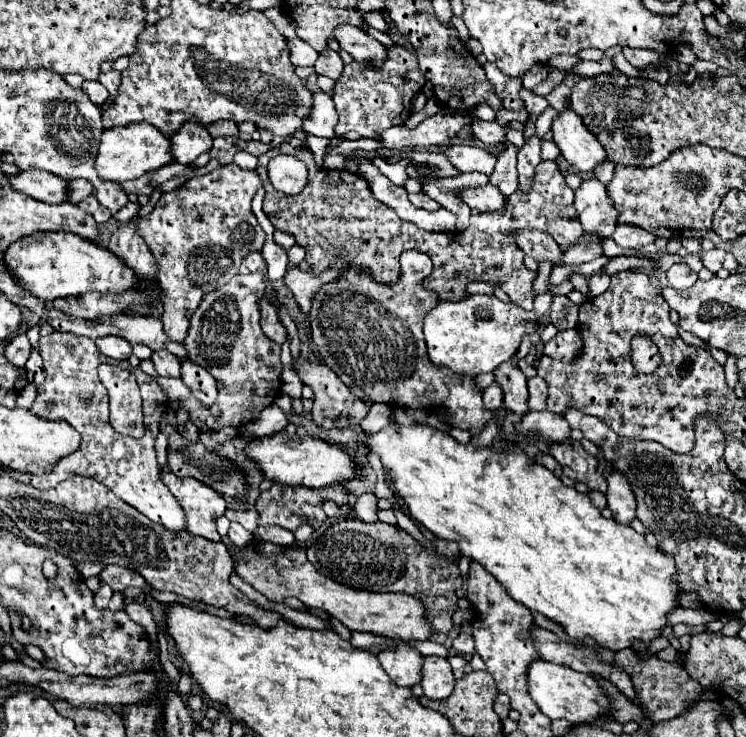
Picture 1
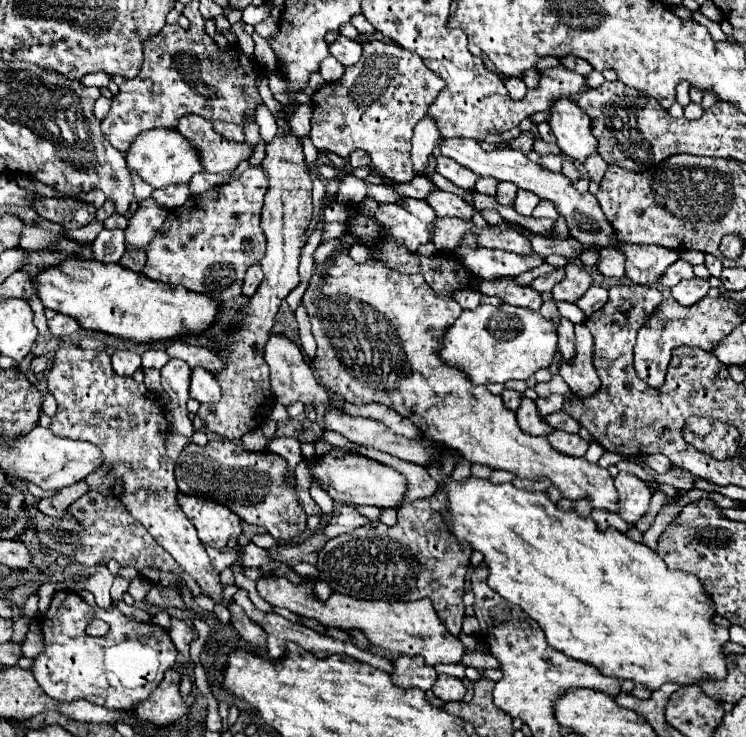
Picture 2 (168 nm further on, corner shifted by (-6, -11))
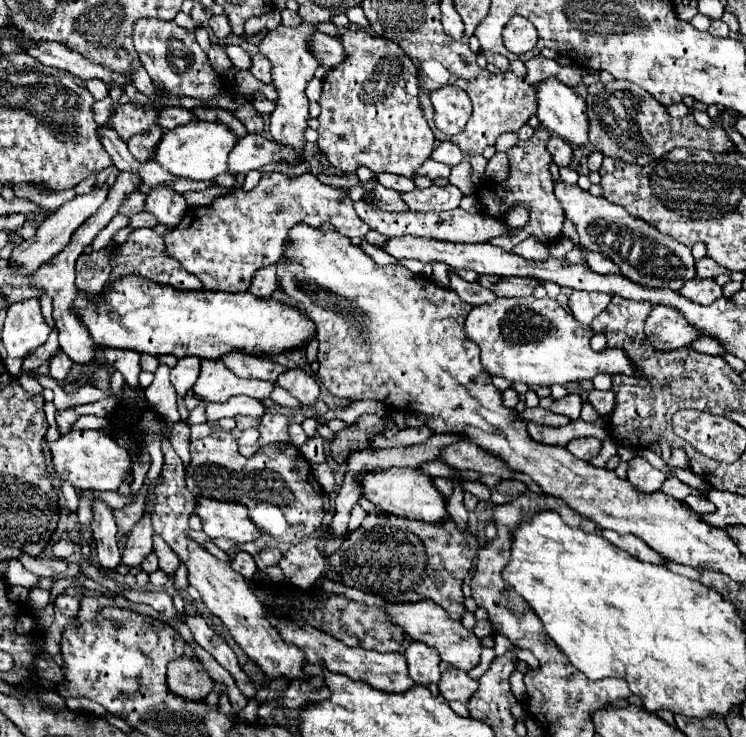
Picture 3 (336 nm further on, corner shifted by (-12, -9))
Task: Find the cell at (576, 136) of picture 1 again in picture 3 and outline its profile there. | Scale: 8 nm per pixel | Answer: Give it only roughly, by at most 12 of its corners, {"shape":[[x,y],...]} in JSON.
{"shape":[[560,80],[538,86],[536,116],[572,146],[588,144],[586,100]]}

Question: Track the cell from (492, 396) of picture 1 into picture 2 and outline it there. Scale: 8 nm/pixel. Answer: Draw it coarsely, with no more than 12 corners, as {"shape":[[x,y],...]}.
{"shape":[[504,390],[502,400],[510,410],[518,410],[522,394]]}

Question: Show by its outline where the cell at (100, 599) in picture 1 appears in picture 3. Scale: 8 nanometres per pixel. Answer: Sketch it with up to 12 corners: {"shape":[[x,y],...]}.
{"shape":[[93,501],[92,537],[98,564],[114,572],[120,564],[112,510]]}

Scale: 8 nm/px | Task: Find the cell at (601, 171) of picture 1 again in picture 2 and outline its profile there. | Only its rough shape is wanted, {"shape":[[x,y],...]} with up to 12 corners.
{"shape":[[594,152],[584,168],[590,180],[600,182],[608,164]]}

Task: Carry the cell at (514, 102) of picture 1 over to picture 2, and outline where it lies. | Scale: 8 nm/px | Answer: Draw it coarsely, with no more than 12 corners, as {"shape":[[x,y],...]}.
{"shape":[[504,78],[504,86],[514,100],[528,92],[520,78]]}

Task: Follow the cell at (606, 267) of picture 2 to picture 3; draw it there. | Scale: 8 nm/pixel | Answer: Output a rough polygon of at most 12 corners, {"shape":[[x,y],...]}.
{"shape":[[588,252],[588,264],[598,274],[620,268],[600,252]]}

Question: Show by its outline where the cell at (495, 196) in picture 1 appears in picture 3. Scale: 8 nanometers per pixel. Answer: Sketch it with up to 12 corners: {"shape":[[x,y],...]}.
{"shape":[[432,184],[402,194],[410,210],[458,208],[462,192],[452,184]]}

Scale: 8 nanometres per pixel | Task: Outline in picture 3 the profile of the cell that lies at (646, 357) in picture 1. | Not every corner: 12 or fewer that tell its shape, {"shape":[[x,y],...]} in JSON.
{"shape":[[672,306],[646,318],[656,350],[684,348],[702,332]]}

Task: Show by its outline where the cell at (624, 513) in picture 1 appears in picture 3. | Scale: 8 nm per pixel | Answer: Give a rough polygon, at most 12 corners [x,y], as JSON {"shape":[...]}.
{"shape":[[642,458],[628,462],[628,482],[642,494],[654,494],[666,480]]}

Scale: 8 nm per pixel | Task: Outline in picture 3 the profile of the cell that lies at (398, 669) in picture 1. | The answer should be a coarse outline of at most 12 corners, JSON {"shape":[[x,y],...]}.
{"shape":[[426,644],[406,648],[410,678],[420,686],[440,680],[440,656]]}

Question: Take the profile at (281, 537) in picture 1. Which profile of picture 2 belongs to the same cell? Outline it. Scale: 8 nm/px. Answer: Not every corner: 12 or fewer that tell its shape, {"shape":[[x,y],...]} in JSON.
{"shape":[[246,544],[242,568],[260,568],[270,562],[268,550]]}

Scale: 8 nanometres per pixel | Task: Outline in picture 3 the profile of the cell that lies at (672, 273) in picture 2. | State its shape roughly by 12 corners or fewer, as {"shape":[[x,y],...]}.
{"shape":[[708,256],[696,262],[696,276],[730,274]]}

